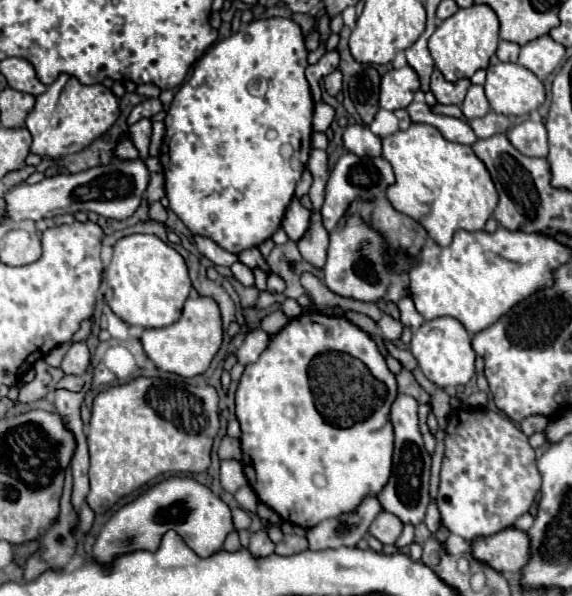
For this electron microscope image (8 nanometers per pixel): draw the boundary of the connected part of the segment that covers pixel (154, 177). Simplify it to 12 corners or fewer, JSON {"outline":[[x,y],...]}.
{"outline":[[151,173],[147,201],[155,203],[165,195],[163,175]]}

